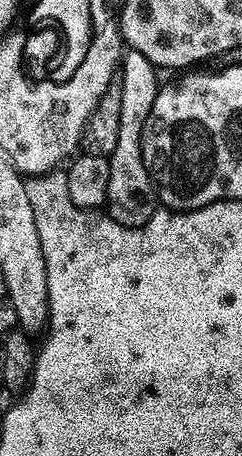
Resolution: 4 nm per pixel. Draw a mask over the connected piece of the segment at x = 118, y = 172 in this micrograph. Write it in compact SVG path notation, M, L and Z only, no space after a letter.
M128 48L124 52L121 68L117 74L121 82L121 131L117 131L117 147L109 155L111 166L109 167L109 191L107 192L107 204L105 206L106 216L112 217L117 223L122 225L144 225L155 213L157 208L157 194L155 184L151 181L151 173L145 167L143 158L143 128L149 119L149 111L153 111L153 99L157 99L161 88L160 74L157 67L141 51Z

